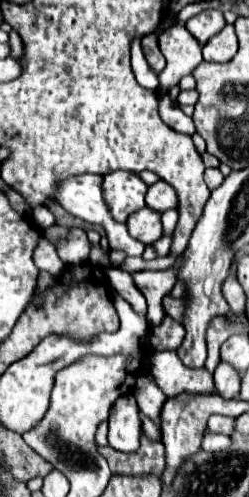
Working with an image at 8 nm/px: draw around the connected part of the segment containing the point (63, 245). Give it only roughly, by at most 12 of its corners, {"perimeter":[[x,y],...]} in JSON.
{"perimeter":[[79,227],[57,245],[61,261],[69,267],[89,261],[91,245]]}

